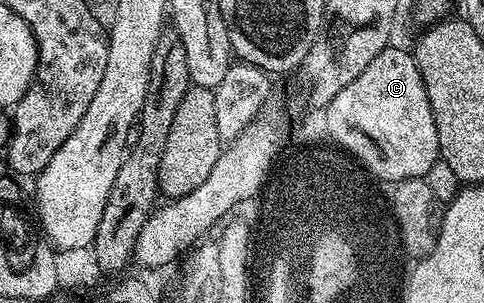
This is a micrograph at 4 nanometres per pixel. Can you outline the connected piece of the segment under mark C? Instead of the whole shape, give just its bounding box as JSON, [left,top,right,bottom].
[324,44,440,184]

